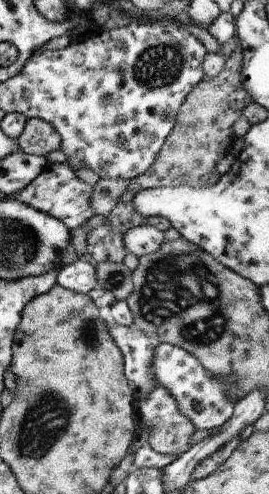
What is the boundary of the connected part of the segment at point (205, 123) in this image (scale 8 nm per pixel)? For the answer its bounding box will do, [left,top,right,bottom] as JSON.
[106,42,252,233]

